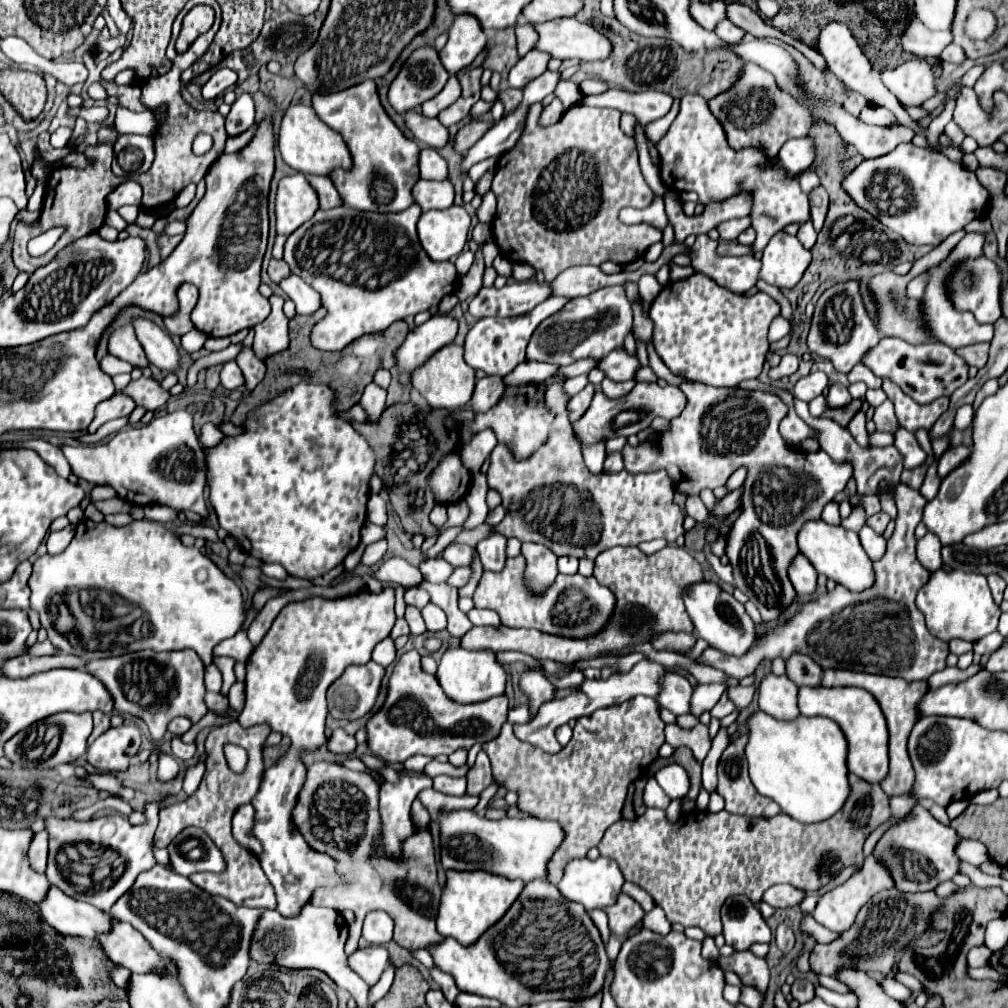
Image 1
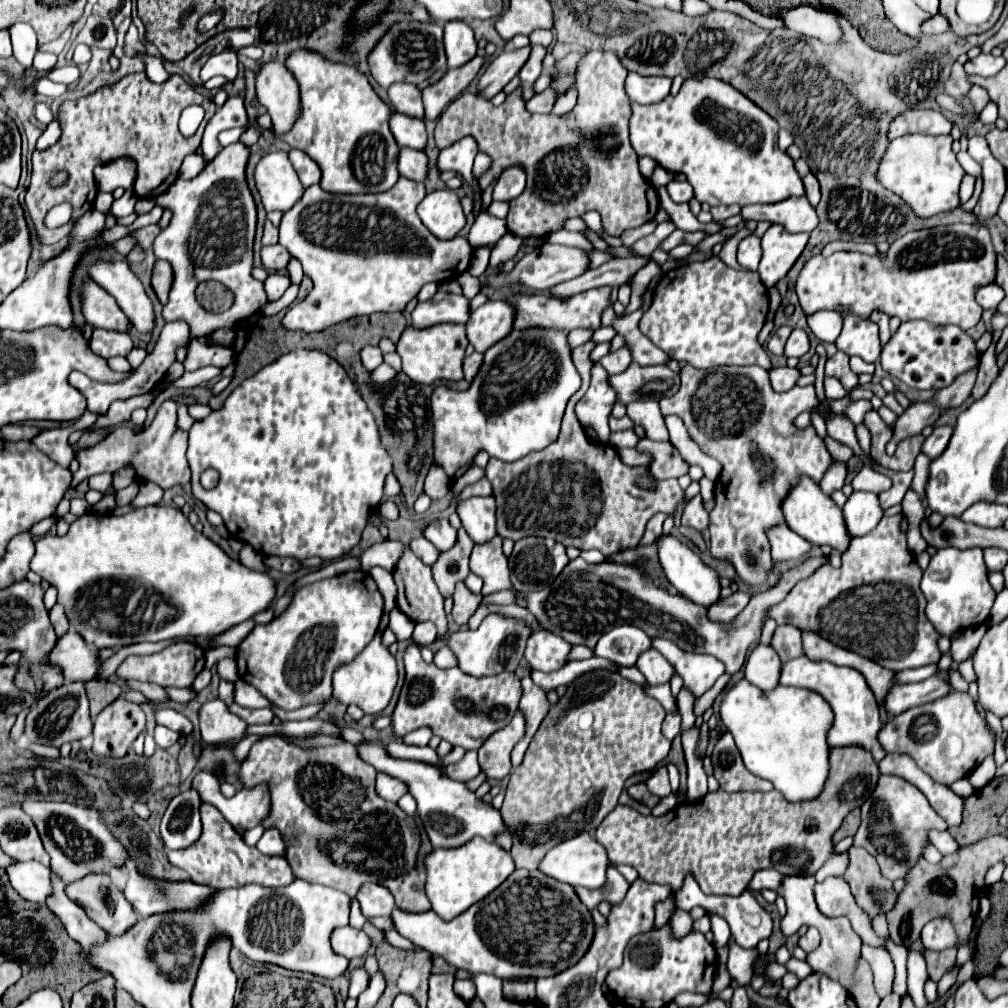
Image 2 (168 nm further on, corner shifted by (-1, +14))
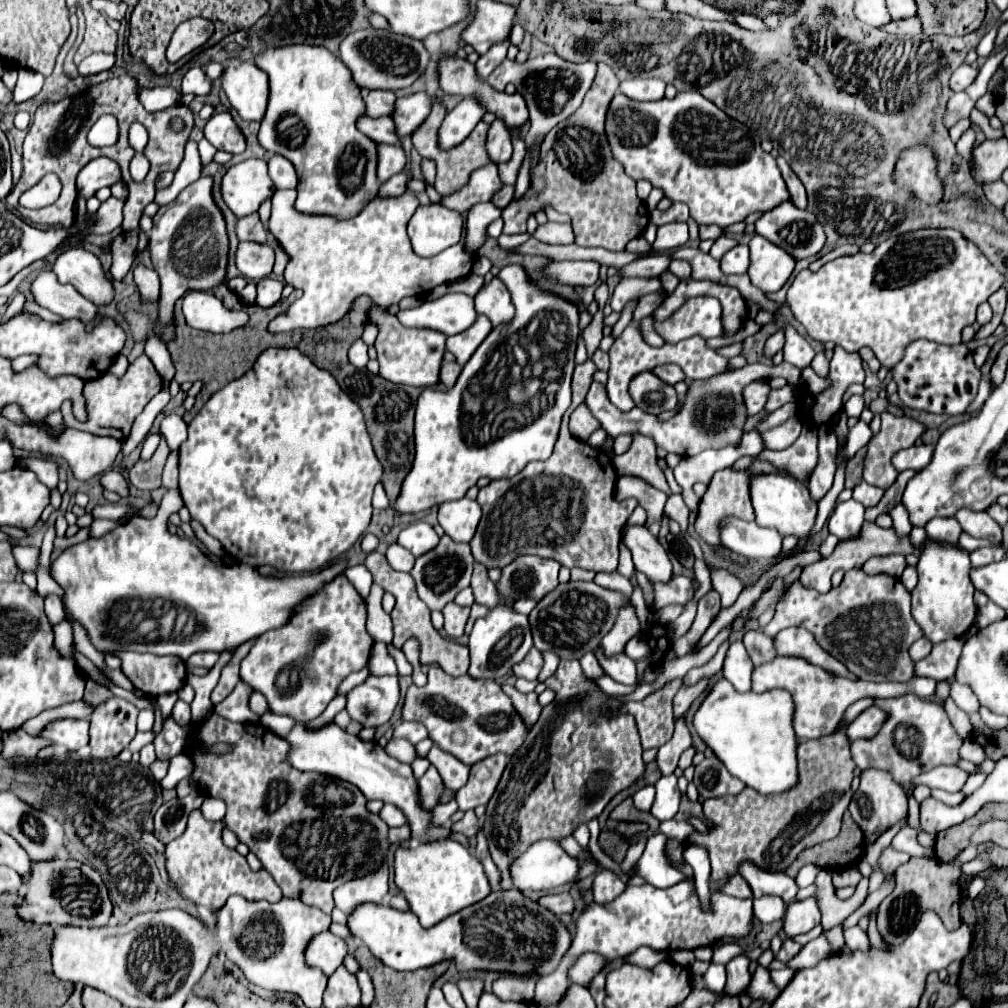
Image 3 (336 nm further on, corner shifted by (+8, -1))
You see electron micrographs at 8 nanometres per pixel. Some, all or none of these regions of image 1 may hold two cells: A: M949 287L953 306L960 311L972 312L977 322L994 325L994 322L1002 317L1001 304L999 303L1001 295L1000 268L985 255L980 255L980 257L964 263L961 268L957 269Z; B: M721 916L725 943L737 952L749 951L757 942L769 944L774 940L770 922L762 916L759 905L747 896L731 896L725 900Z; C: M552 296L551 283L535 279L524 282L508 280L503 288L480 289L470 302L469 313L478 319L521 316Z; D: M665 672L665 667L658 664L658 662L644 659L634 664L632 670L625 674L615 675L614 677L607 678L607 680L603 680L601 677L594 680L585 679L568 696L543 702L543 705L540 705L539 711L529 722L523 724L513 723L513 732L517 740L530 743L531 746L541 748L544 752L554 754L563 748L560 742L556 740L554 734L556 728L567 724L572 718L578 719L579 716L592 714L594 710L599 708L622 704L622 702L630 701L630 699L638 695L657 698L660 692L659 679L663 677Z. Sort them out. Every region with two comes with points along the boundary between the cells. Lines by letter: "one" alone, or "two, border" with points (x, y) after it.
A: one
B: one
C: one
D: one

